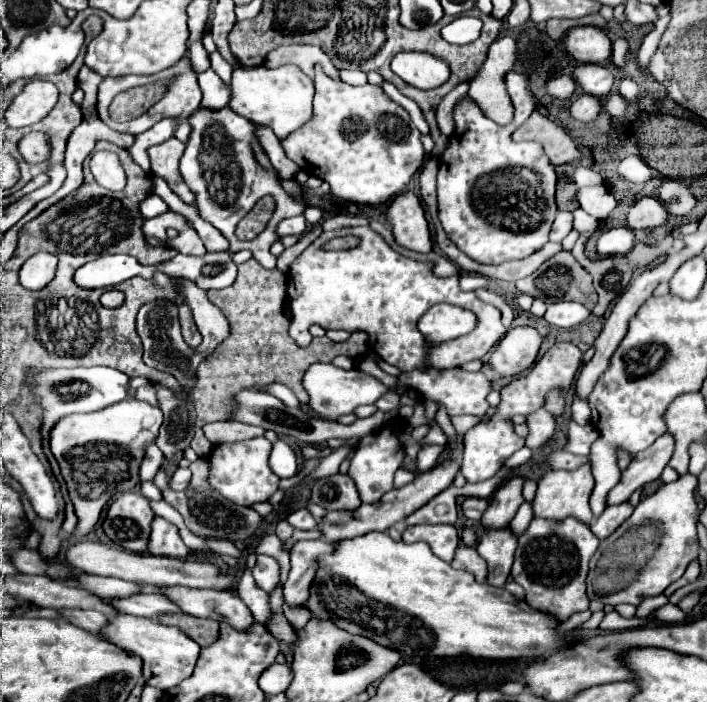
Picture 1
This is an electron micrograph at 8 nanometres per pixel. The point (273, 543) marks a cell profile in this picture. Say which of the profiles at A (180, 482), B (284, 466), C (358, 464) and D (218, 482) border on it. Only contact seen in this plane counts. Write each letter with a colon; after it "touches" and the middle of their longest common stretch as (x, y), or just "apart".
A: apart
B: apart
C: apart
D: apart

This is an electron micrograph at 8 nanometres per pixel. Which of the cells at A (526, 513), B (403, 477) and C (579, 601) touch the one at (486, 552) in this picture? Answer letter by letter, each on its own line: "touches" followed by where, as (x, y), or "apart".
A: touches (512, 530)
B: apart
C: touches (513, 555)

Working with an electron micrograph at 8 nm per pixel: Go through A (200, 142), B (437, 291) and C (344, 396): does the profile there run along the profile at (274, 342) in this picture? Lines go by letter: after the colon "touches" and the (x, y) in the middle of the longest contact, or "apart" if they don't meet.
A: touches (261, 264)
B: touches (365, 333)
C: touches (304, 375)

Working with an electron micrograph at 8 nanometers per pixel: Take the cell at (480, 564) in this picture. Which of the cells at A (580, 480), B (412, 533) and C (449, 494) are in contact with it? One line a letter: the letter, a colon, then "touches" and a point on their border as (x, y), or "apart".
A: apart
B: touches (454, 553)
C: apart

